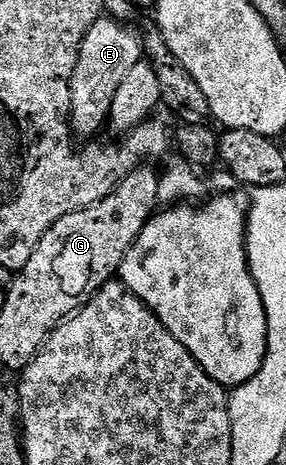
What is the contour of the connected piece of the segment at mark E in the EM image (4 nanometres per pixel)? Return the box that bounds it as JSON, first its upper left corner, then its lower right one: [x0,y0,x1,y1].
[71,18,144,137]

